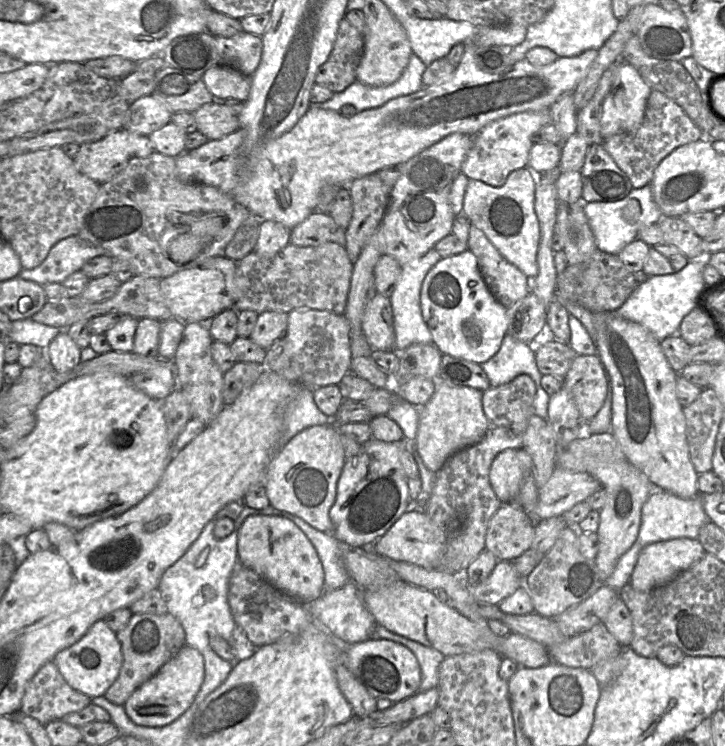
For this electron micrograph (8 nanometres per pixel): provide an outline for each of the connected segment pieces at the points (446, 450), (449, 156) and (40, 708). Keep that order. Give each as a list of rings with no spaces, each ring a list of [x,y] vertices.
[[[436,382],[432,398],[419,409],[419,425],[414,444],[425,466],[437,472],[455,452],[481,441],[487,431],[482,406],[483,392],[467,386]]]
[[[452,133],[403,164],[402,174],[391,188],[390,204],[378,229],[382,255],[392,256],[403,266],[426,254],[452,232],[456,215],[449,196],[470,146],[471,136]]]
[[[50,661],[27,684],[19,711],[46,725],[90,704],[91,697],[69,686]]]

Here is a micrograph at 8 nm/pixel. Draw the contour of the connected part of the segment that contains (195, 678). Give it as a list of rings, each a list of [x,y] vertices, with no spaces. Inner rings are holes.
[[[184,645],[148,681],[137,688],[123,705],[129,718],[147,727],[163,727],[179,718],[193,703],[205,677],[204,658],[195,648]]]

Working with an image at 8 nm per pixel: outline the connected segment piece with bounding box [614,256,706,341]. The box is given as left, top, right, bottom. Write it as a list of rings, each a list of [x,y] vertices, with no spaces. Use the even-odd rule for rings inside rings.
[[[706,256],[702,259],[689,260],[688,264],[676,273],[649,276],[637,285],[622,307],[614,313],[644,326],[659,341],[677,334],[683,318],[694,309],[695,298],[705,284],[705,266]]]

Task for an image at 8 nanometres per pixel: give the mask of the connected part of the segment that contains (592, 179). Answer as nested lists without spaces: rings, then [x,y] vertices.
[[[603,143],[589,146],[580,173],[582,198],[587,202],[618,201],[633,189],[629,177],[616,164]]]

